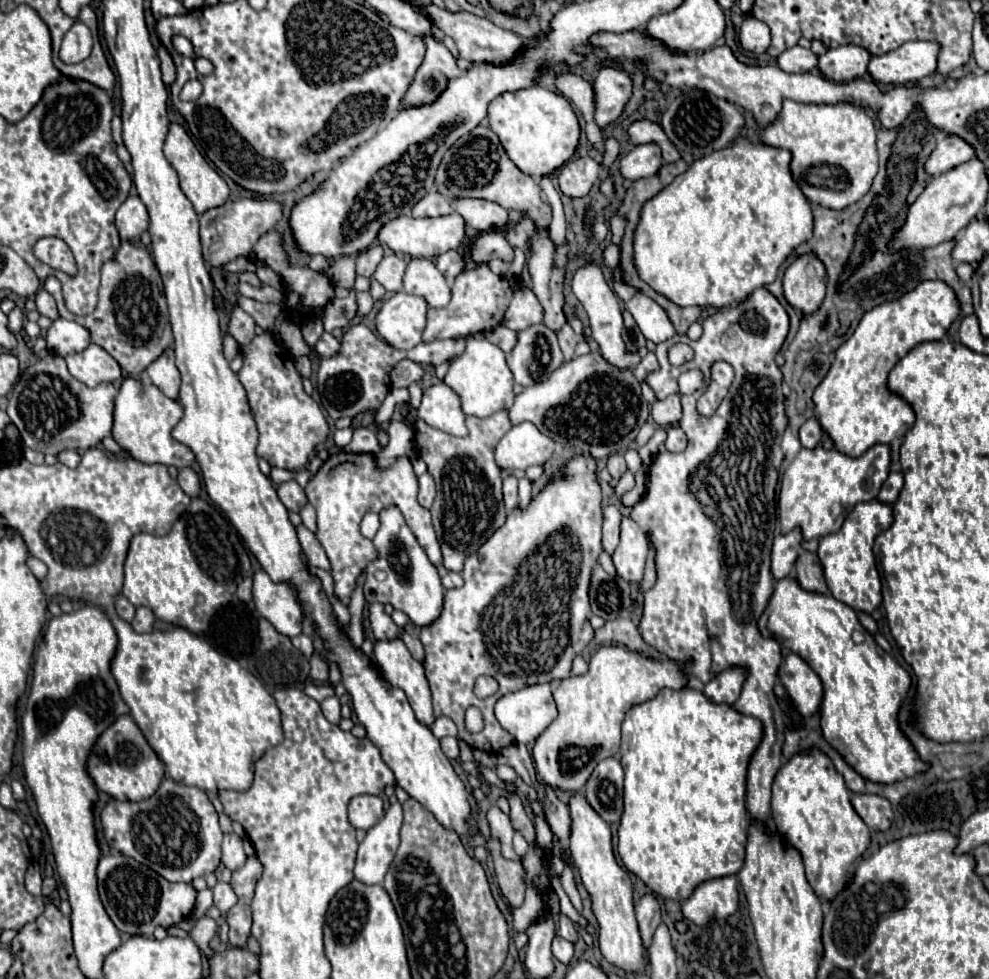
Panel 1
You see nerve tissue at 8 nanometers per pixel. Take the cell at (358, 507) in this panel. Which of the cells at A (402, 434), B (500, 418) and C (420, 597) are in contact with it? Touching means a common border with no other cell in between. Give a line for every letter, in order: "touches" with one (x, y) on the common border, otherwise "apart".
A: touches (391, 464)
B: touches (436, 536)
C: touches (411, 533)

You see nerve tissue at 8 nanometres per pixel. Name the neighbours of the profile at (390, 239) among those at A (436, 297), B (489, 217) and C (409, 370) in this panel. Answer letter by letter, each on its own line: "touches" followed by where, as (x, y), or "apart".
A: touches (421, 257)
B: touches (461, 216)
C: apart

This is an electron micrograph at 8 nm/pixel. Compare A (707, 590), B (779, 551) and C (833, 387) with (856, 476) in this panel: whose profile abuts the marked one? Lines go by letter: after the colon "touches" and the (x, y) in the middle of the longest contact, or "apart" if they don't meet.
A: touches (776, 500)
B: touches (791, 530)
C: touches (862, 453)

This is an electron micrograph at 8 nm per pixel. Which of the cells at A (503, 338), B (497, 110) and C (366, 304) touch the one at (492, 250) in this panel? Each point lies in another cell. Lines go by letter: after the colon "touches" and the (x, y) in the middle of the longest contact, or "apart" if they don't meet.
A: apart
B: apart
C: apart

